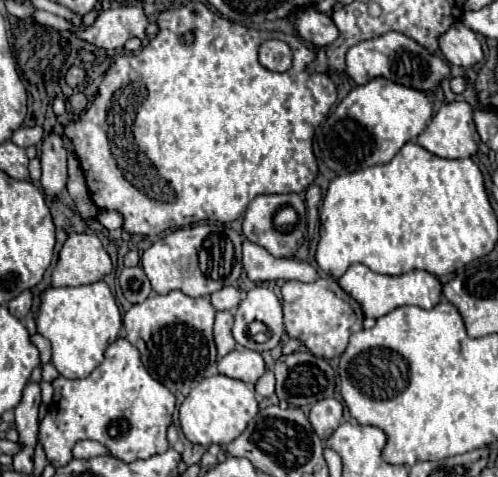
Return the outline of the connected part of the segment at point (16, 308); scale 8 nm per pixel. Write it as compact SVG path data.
M25 290L25 292L21 292L15 300L9 302L9 312L11 312L15 318L23 320L23 318L27 316L27 312L31 310L31 306L33 306L33 294L31 294L29 290Z

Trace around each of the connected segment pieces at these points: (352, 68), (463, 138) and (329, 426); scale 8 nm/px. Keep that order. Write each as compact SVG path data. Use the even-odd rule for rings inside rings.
M389 32L389 36L381 36L377 40L365 40L349 48L347 74L355 84L367 84L371 78L382 76L405 86L413 86L423 92L433 92L435 86L449 74L449 66L439 56L429 54L415 40L397 32ZM395 58L397 58L397 64L395 64Z
M449 102L433 116L417 138L419 146L439 158L469 158L479 148L473 110L467 102Z
M335 398L319 400L317 404L313 404L313 408L309 412L309 420L311 420L313 430L325 442L343 420L343 404Z

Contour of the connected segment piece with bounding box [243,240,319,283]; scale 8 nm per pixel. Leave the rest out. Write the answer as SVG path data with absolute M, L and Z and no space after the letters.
M245 240L243 242L243 268L253 282L271 282L271 280L298 280L315 282L319 278L317 270L307 262L295 258L275 258L265 248Z

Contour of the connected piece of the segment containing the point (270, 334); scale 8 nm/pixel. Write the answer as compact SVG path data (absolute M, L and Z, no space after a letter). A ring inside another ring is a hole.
M257 286L245 294L245 300L239 304L235 312L235 324L233 324L233 336L237 344L265 352L275 348L281 342L283 336L283 312L281 312L281 302L275 296L273 290L265 286ZM251 322L261 322L267 326L263 342L253 340L253 334L249 332Z

